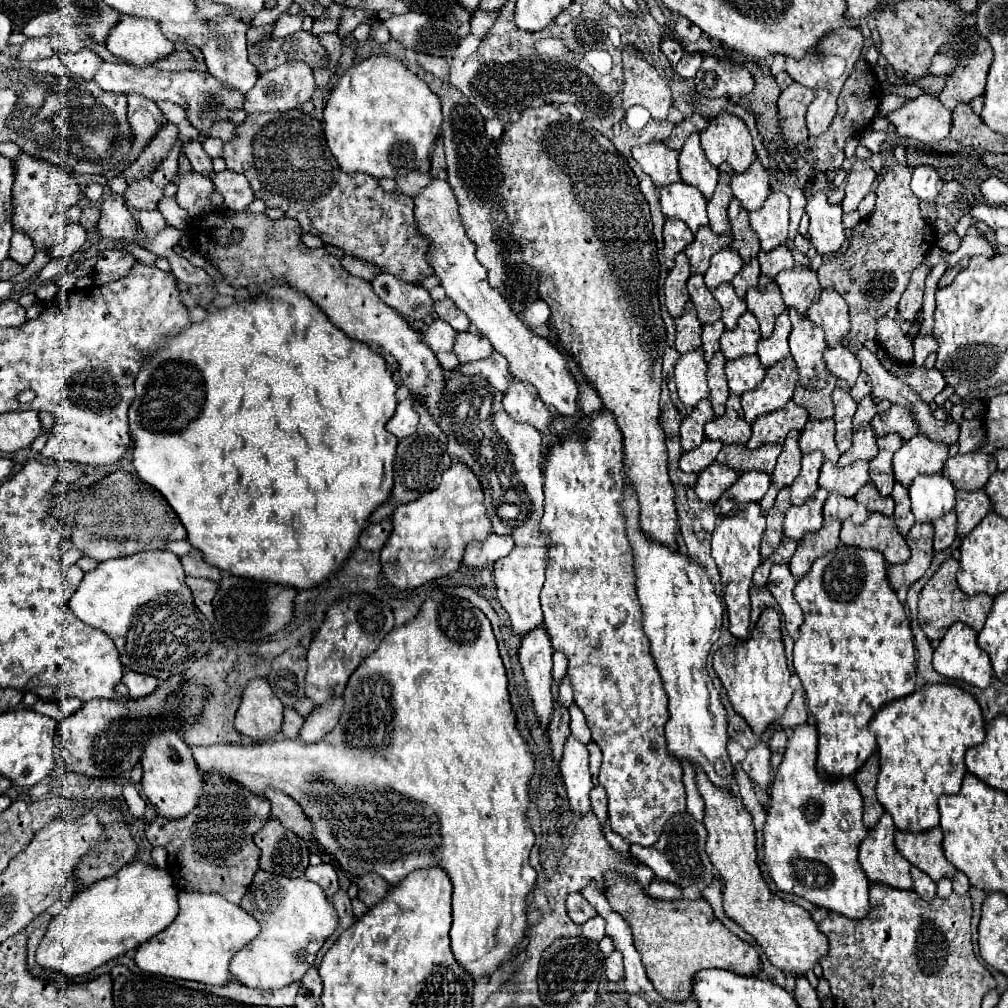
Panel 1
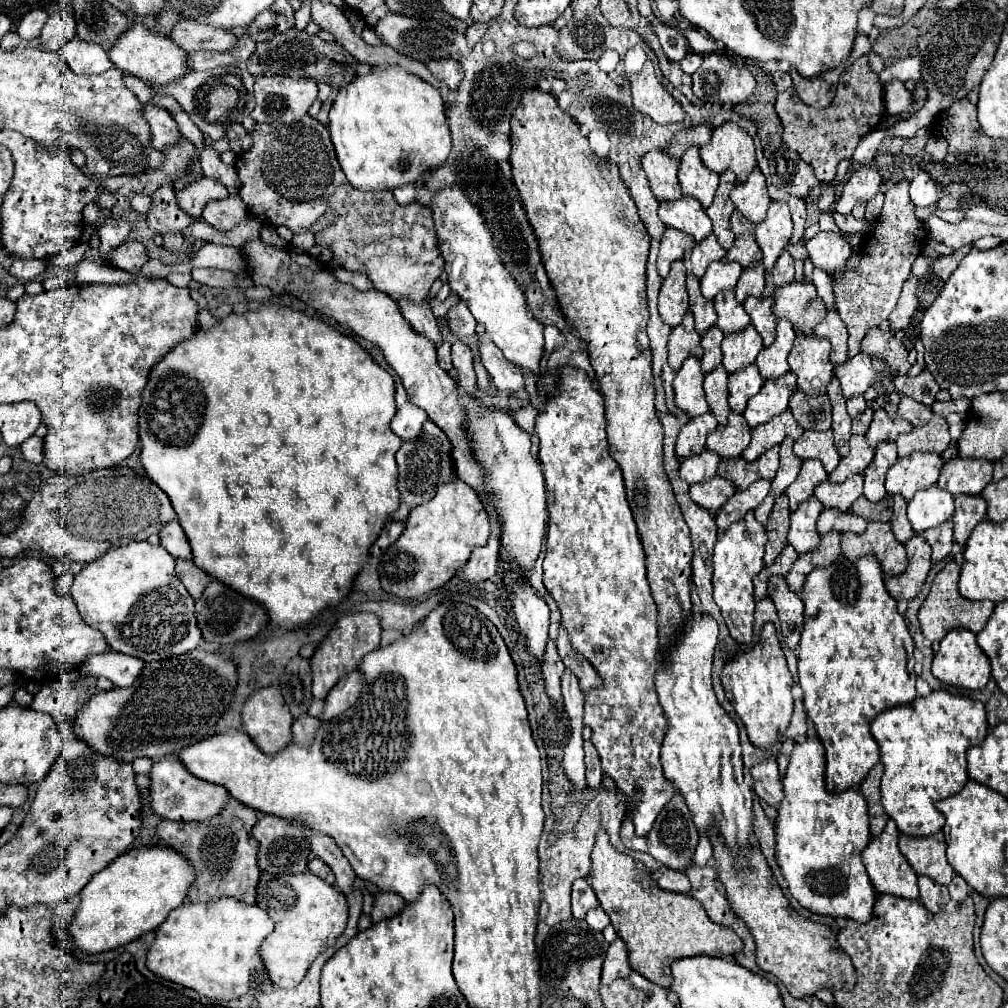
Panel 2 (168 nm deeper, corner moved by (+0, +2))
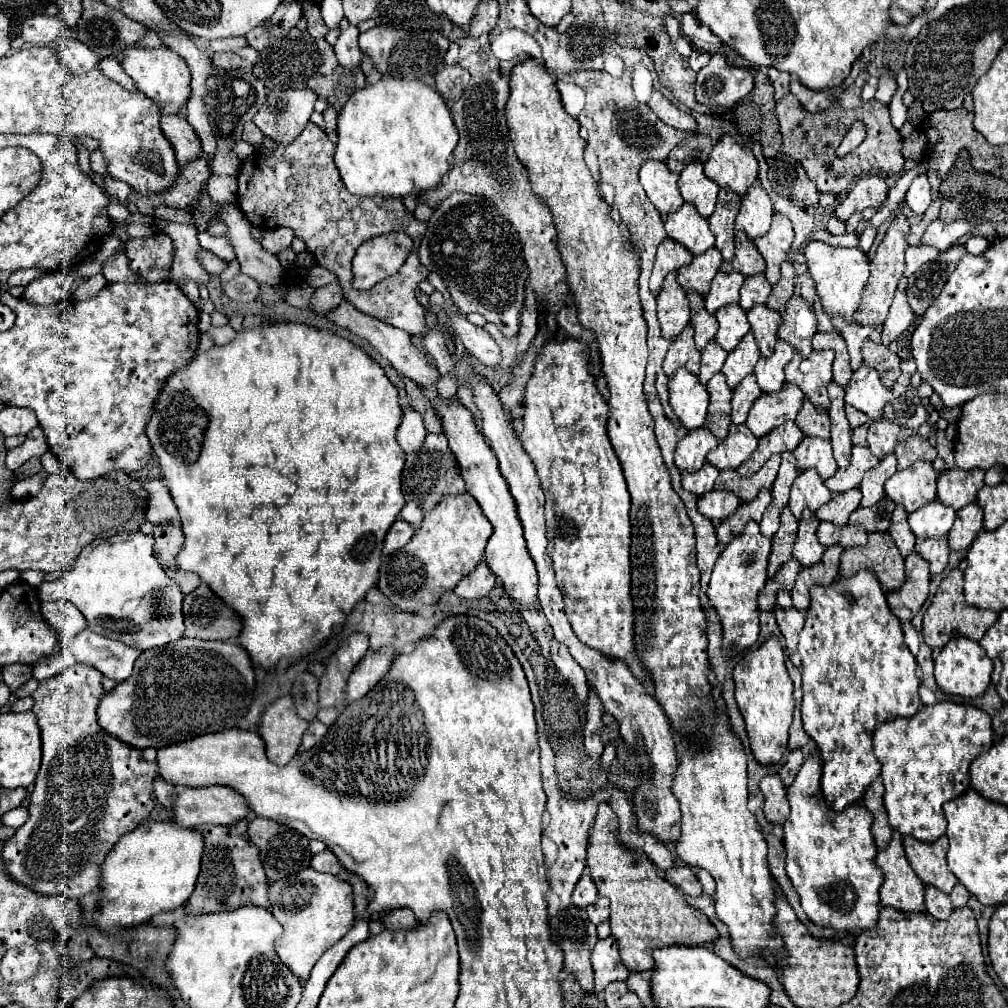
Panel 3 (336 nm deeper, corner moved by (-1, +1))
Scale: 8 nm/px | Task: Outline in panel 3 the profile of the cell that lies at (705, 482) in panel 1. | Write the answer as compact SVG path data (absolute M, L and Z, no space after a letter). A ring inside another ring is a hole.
M712 489L708 495L698 497L698 511L708 517L714 525L720 525L728 515L736 511L740 499L732 491L716 491Z

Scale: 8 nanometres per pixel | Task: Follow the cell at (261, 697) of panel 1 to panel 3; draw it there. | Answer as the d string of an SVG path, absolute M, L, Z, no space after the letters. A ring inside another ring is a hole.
M288 695L270 703L258 721L258 735L266 743L266 755L276 765L286 765L296 755L306 729L308 721L296 715L296 707Z

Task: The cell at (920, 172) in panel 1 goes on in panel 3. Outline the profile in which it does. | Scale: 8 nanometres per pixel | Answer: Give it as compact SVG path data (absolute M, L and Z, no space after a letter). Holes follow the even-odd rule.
M918 175L918 177L912 181L912 185L910 185L908 193L906 193L906 205L908 205L914 213L922 215L922 213L928 209L930 201L932 201L932 199L930 199L930 183L928 183L928 177L926 177L926 175Z

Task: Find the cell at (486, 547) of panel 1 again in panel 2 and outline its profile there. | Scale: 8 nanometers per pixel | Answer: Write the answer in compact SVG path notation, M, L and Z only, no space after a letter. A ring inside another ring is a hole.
M493 530L485 546L475 548L469 562L461 570L461 578L469 584L479 584L497 574L499 568L499 534Z

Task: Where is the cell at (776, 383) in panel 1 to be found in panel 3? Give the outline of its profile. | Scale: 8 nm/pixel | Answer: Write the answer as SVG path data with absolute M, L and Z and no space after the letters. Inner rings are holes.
M786 383L776 395L762 393L760 399L756 399L756 403L750 409L750 415L746 421L748 429L756 437L762 437L770 433L774 427L782 425L784 421L794 421L796 413L802 407L802 399L804 399L804 393L800 391L800 387L792 383Z

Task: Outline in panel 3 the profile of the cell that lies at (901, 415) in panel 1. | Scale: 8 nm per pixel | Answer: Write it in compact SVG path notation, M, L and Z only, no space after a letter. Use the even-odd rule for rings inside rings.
M880 419L880 421L872 421L868 427L868 447L878 459L882 459L886 453L894 451L896 443L902 443L904 439L916 434L929 438L931 432L932 427L929 423L922 424L918 429L902 429L892 421Z

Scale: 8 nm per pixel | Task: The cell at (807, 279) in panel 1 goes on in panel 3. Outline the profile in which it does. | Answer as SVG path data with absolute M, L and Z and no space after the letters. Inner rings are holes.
M792 295L782 313L778 337L788 341L802 355L808 355L812 351L812 337L816 333L816 323L818 319L812 309L812 303L808 303L804 297Z

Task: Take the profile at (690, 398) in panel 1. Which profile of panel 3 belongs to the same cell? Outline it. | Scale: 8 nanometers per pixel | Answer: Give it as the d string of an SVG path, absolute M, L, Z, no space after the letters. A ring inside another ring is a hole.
M680 367L668 383L670 405L684 427L698 429L706 421L708 391L686 367Z

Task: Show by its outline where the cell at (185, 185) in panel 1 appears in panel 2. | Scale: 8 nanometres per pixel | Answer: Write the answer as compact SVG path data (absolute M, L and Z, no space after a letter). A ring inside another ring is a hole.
M231 194L225 200L215 200L209 202L203 210L203 220L207 224L211 224L213 228L227 232L233 226L237 226L243 218L247 216L247 208L243 206L243 200L239 198L239 194Z

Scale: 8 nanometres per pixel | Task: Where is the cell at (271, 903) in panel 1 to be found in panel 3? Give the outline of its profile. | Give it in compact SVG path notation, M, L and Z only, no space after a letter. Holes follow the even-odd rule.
M308 867L294 877L270 883L270 913L284 927L284 933L280 939L276 939L274 949L280 961L304 985L320 955L336 941L340 941L354 925L352 887L338 877L318 873L312 867ZM308 887L314 887L310 899L308 899Z

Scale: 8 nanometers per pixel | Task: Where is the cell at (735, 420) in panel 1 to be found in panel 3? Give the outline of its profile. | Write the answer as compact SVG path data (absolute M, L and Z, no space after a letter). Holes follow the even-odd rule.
M730 425L728 437L718 443L716 449L708 453L708 463L722 469L736 469L742 461L746 461L758 445L758 439L746 425Z

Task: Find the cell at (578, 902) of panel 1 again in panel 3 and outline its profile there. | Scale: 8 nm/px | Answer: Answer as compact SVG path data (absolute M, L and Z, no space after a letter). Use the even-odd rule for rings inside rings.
M586 871L586 873L580 877L580 881L576 883L576 887L574 887L572 903L574 903L576 907L588 907L588 905L592 905L596 899L598 899L596 885L594 885L594 881L590 879L590 875L588 875L588 871Z

